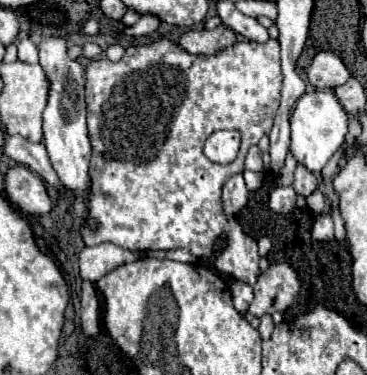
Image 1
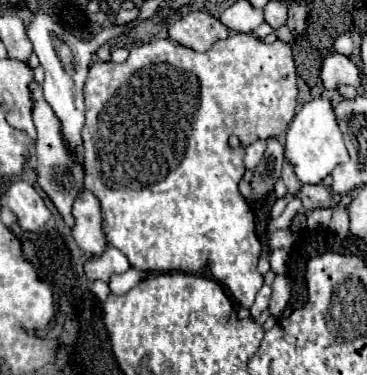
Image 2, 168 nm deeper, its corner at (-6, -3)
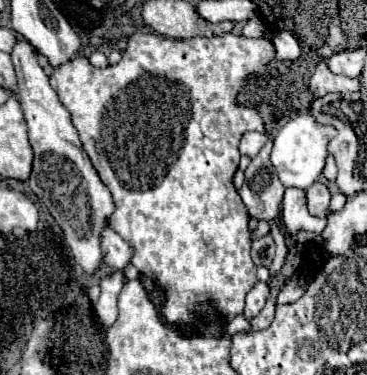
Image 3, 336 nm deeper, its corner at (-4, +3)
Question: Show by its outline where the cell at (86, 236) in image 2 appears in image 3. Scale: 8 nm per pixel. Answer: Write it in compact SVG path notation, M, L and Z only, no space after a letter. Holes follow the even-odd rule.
M108 225L102 229L102 261L112 269L124 269L130 263L132 251L128 243Z

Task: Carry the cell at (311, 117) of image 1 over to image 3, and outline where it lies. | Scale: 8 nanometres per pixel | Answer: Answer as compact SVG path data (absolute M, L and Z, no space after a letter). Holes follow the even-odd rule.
M300 111L292 115L280 127L278 135L274 137L274 149L270 161L278 171L278 177L284 183L284 187L308 189L314 181L318 181L328 157L328 143L334 137L334 133L336 129L332 125L318 125L318 121L314 121L314 115L310 111Z

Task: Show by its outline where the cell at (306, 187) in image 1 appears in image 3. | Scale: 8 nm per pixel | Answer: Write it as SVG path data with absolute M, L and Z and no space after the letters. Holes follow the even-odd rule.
M316 181L310 189L306 189L308 197L308 211L316 217L326 217L328 215L328 203L330 203L330 193L328 187L320 181Z

